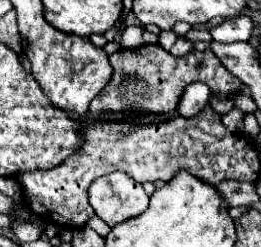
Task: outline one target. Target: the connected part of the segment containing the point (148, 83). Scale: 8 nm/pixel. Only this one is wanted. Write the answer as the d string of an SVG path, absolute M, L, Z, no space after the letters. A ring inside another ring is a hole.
M159 43L143 45L137 49L121 49L113 55L113 77L107 87L91 101L89 109L97 111L151 111L151 113L169 113L177 107L177 101L183 89L193 83L203 81L211 87L211 93L241 93L243 83L231 75L219 57L207 51L191 51L185 57L173 57Z

